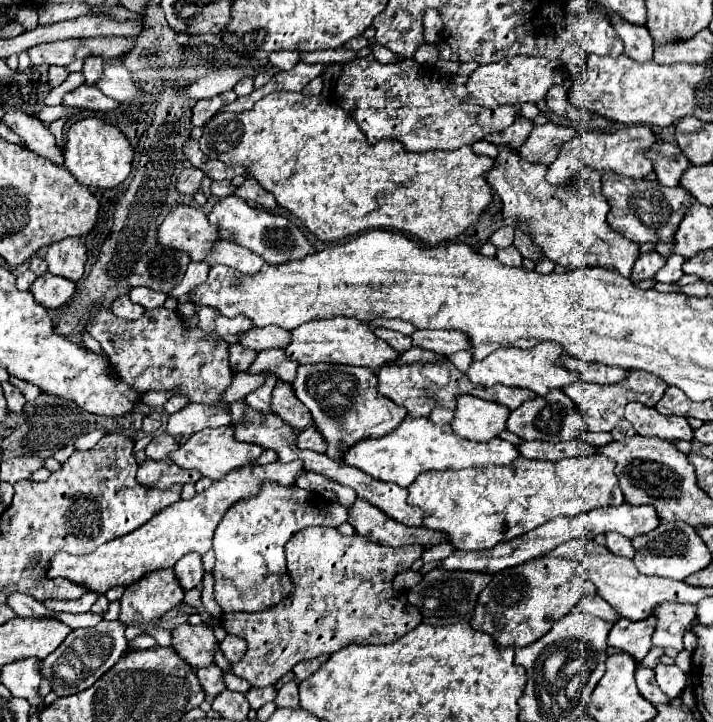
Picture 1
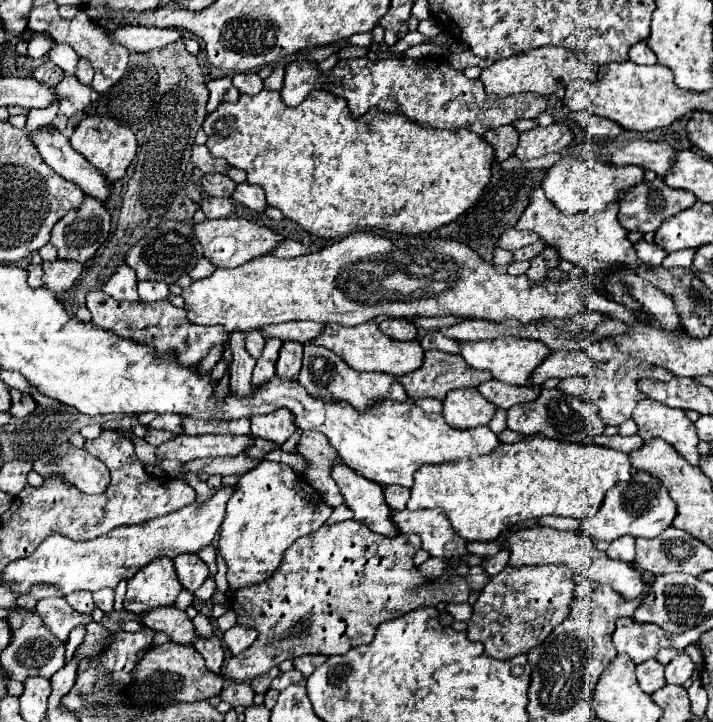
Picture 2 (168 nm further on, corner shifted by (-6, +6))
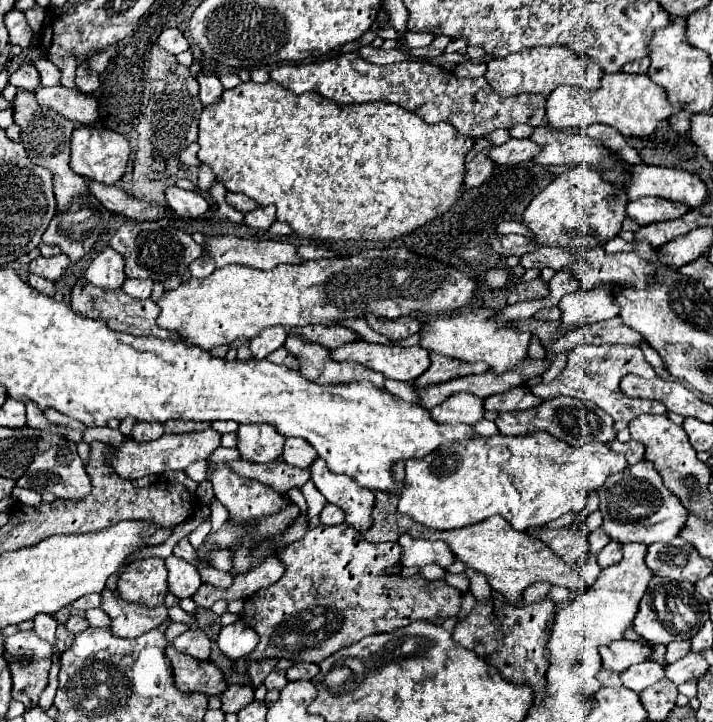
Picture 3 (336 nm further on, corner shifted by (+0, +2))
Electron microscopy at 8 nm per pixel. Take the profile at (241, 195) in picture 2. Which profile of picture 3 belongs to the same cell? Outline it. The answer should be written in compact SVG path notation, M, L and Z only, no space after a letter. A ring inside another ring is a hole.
M258 207L252 209L250 213L244 213L244 225L248 227L256 227L256 229L268 229L274 221L274 207Z

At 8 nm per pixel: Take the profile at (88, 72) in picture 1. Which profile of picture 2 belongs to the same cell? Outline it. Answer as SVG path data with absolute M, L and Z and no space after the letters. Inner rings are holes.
M80 59L80 61L78 61L78 65L76 65L76 77L78 77L84 85L90 85L90 81L92 81L92 77L94 77L94 69L92 69L92 65L90 65L88 59Z

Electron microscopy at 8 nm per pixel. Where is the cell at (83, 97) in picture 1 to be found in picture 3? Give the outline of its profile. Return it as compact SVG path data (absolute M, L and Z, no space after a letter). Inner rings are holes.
M36 59L34 65L40 71L42 85L60 85L60 69L56 65L52 65L52 61L48 61L48 59Z

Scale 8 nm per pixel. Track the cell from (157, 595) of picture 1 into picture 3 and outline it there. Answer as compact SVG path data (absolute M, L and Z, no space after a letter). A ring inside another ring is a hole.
M148 557L134 561L122 569L118 579L118 593L122 601L144 607L164 605L168 593L166 565L160 557Z

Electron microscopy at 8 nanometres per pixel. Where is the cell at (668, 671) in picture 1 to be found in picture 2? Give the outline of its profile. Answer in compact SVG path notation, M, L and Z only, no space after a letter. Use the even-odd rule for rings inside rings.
M686 653L676 655L668 665L666 665L666 681L672 685L684 685L694 673L694 663Z

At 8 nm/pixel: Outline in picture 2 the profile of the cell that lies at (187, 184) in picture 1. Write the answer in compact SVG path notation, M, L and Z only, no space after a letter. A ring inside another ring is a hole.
M222 173L204 175L200 179L200 185L202 185L202 191L206 195L214 195L214 197L232 197L232 193L236 189L236 183Z

